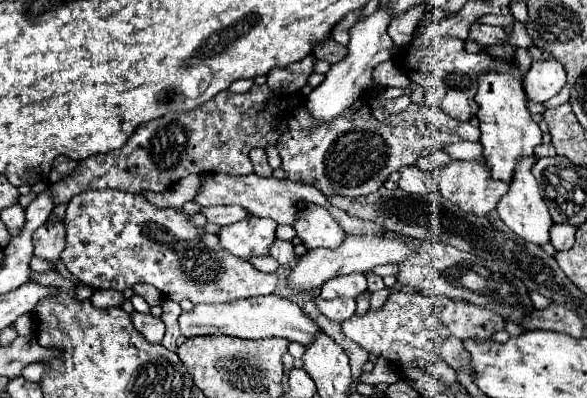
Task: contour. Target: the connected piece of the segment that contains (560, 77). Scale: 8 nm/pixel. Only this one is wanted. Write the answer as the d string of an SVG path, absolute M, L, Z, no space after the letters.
M554 59L552 61L534 61L522 85L530 101L544 103L550 97L558 95L560 89L566 85L566 71Z

